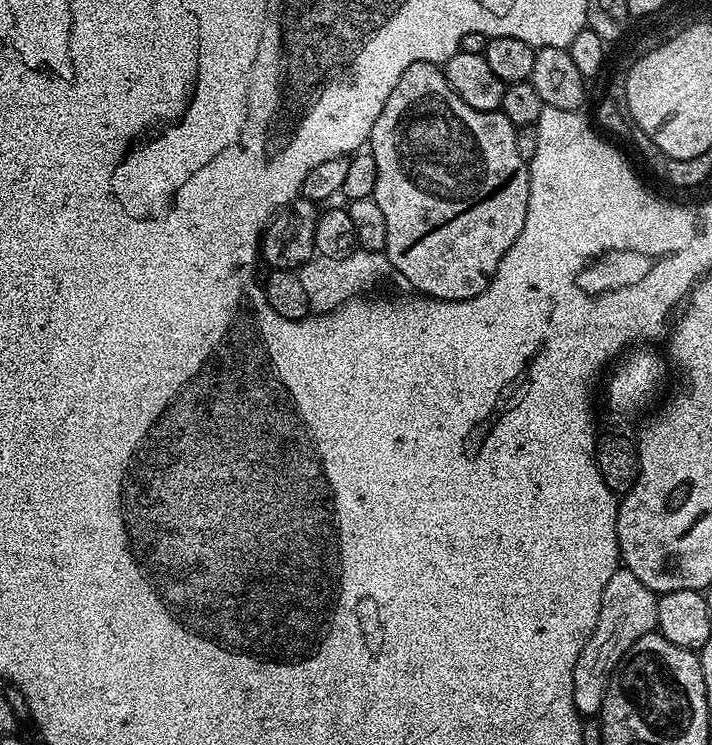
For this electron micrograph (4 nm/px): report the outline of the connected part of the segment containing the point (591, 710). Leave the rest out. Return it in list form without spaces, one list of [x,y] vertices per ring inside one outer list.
[[[623,566],[616,569],[614,578],[606,582],[606,590],[602,590],[602,602],[598,610],[598,622],[578,658],[574,662],[574,706],[581,717],[595,717],[599,713],[602,702],[606,698],[608,679],[618,662],[646,634],[657,631],[658,618],[657,593],[651,592],[630,570]]]

